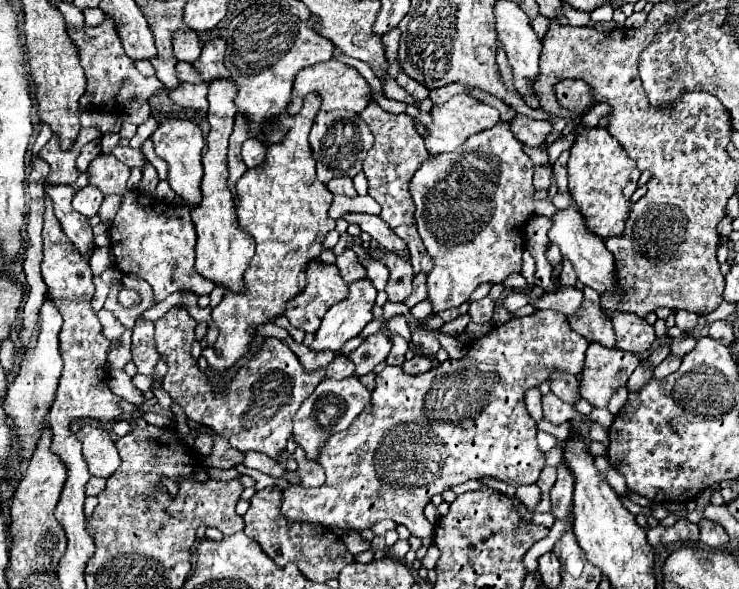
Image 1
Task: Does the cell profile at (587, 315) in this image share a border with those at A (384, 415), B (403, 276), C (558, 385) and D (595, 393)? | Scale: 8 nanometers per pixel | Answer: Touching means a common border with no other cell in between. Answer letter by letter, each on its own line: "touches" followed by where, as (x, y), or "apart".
A: touches (576, 331)
B: apart
C: apart
D: touches (601, 344)

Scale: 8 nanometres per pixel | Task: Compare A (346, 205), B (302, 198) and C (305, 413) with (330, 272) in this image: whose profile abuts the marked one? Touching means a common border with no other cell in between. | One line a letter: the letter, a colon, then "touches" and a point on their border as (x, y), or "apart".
A: apart
B: touches (305, 286)
C: apart

